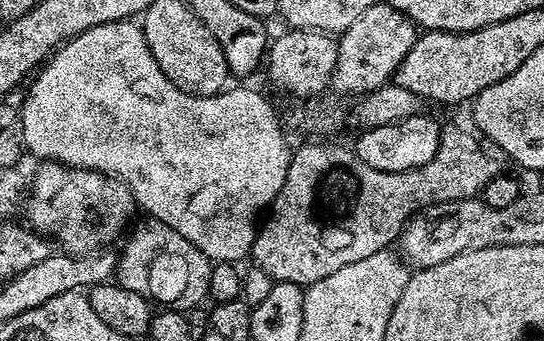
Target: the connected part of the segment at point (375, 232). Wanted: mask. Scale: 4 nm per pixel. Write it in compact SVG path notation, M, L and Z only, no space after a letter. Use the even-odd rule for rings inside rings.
M443 125L440 146L436 154L432 156L432 160L428 160L428 164L424 164L420 168L412 168L408 172L376 172L376 168L368 168L368 164L364 164L347 147L346 150L342 146L302 146L299 150L297 147L290 160L288 176L284 176L284 184L280 188L280 192L268 207L269 213L272 212L274 215L266 223L263 221L260 229L255 233L252 251L253 265L260 267L275 282L291 282L305 288L311 286L316 280L324 280L324 276L332 276L332 272L344 268L344 264L356 264L356 260L364 260L376 252L387 249L391 244L397 243L402 236L402 229L419 212L429 211L430 207L441 202L463 202L465 198L478 198L482 189L488 184L488 180L492 180L499 174L500 166L499 163L488 160L488 156L484 156L478 138L473 133L471 134L466 130L461 130L458 126Z

